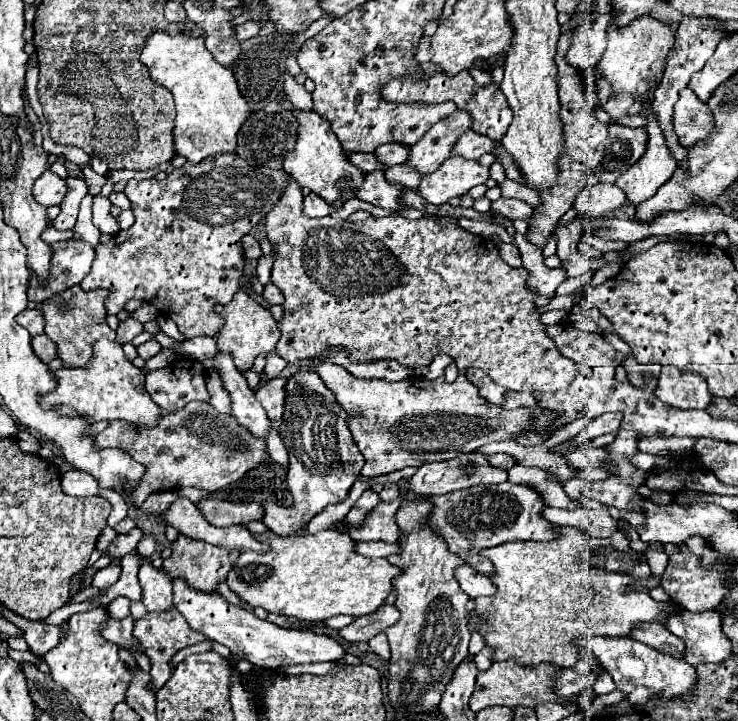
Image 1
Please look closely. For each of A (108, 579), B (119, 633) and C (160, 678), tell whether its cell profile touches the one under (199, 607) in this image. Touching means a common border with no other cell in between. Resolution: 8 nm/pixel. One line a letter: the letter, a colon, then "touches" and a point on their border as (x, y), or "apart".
A: apart
B: apart
C: touches (188, 623)

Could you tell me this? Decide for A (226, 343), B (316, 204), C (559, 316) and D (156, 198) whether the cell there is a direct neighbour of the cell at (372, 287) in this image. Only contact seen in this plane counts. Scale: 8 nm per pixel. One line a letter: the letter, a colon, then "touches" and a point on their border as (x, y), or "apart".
A: touches (279, 335)
B: touches (311, 217)
C: touches (541, 321)
D: touches (279, 197)

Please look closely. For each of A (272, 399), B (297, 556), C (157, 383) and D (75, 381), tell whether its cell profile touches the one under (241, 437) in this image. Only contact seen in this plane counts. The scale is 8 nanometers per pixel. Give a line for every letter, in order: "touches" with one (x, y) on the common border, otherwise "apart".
A: apart
B: apart
C: touches (184, 406)
D: touches (124, 420)

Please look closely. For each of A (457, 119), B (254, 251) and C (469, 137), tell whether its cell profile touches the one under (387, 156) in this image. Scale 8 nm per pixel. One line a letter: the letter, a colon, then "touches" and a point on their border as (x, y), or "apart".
A: touches (408, 154)
B: apart
C: apart

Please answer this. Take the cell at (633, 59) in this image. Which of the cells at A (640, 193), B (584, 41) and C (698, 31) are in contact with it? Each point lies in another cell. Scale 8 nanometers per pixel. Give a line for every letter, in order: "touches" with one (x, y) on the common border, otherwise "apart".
A: touches (642, 105)
B: touches (605, 45)
C: touches (669, 53)

